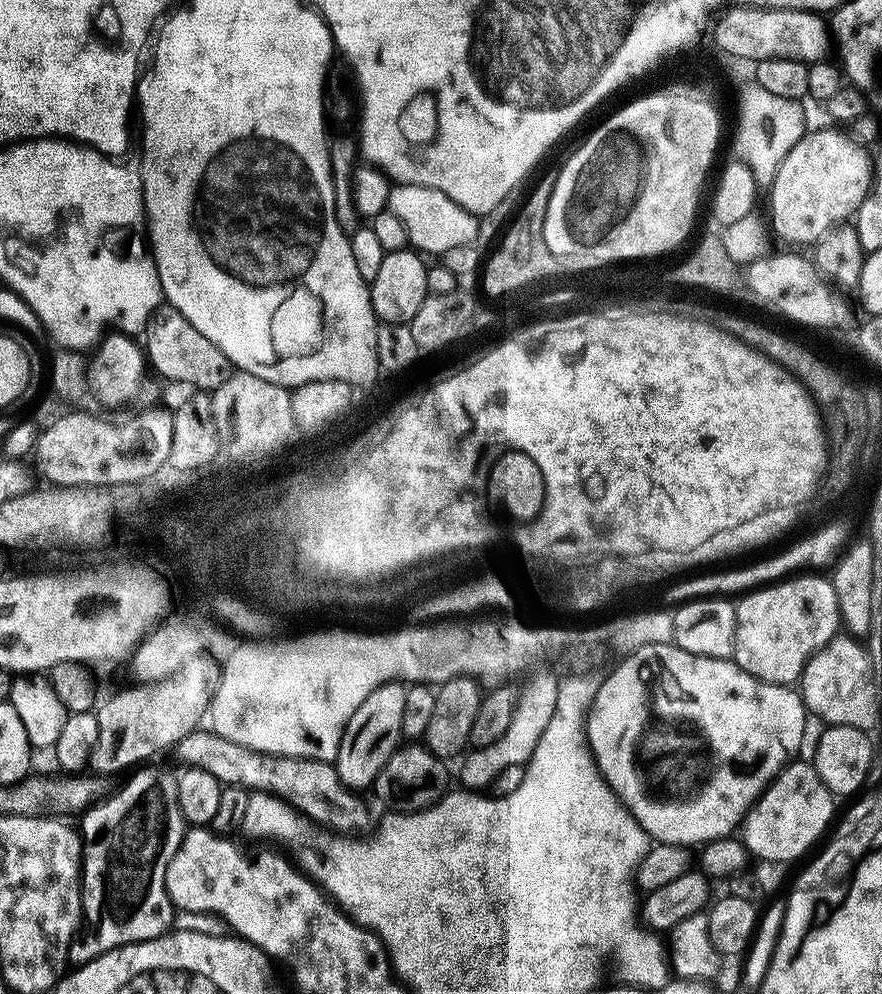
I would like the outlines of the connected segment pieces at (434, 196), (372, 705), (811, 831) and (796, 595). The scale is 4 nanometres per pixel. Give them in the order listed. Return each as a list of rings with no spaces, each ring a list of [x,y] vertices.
[[[396,184],[388,195],[387,211],[393,212],[406,225],[409,245],[424,254],[442,254],[446,250],[454,250],[454,246],[466,246],[473,243],[480,232],[481,221],[475,214],[458,206],[458,202],[442,190],[434,190],[430,186]]]
[[[400,682],[381,684],[372,691],[370,698],[366,698],[366,702],[362,702],[362,706],[358,706],[358,710],[354,710],[350,722],[346,722],[334,761],[336,776],[345,788],[371,789],[382,766],[386,766],[386,762],[396,753],[402,740],[400,726],[405,691],[405,685]]]
[[[789,762],[781,768],[742,821],[742,843],[755,859],[757,856],[776,864],[798,859],[832,820],[833,792],[823,784],[811,763],[797,763]]]
[[[796,574],[749,591],[735,601],[736,637],[731,659],[746,674],[767,684],[795,685],[812,653],[841,631],[831,579],[816,575],[820,574]]]

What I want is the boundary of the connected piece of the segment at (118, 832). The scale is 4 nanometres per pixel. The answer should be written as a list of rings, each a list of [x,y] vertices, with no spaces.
[[[144,768],[141,772],[130,777],[128,784],[122,785],[112,797],[110,796],[93,803],[83,813],[83,816],[85,815],[84,821],[78,824],[79,831],[82,833],[82,931],[68,948],[68,962],[72,966],[85,964],[93,960],[95,956],[101,956],[110,950],[121,948],[127,944],[141,944],[144,940],[152,940],[155,936],[164,935],[173,927],[172,915],[174,915],[174,909],[172,899],[168,897],[168,891],[164,886],[164,874],[170,858],[183,842],[186,831],[185,822],[176,806],[176,785],[171,779],[167,780],[162,773],[155,772],[152,768]]]

